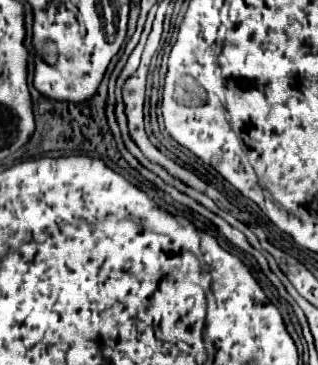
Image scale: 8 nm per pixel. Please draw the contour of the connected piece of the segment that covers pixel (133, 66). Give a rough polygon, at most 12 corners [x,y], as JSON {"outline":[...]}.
{"outline":[[151,22],[145,24],[143,36],[137,48],[129,56],[117,84],[125,84],[127,78],[137,72],[141,52],[145,46]]}

